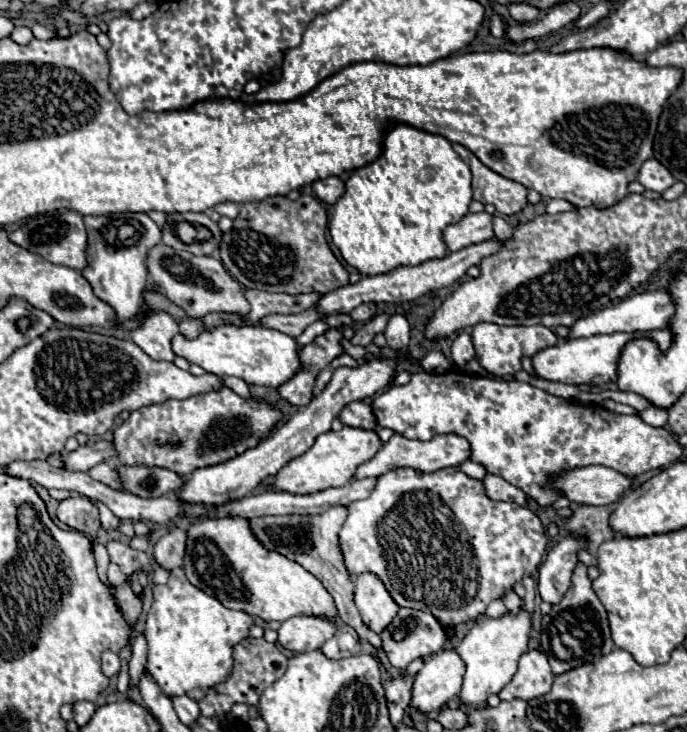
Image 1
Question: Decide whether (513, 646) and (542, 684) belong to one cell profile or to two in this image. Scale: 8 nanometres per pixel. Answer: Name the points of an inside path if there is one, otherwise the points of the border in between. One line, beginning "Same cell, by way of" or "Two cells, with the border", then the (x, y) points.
Two cells, with the border (499, 695), (499, 692), (509, 684), (517, 673), (521, 654), (524, 654), (530, 647)

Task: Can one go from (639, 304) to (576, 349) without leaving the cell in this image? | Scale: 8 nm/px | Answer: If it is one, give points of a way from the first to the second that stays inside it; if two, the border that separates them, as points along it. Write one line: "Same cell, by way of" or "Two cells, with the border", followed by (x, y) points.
Two cells, with the border (568, 339), (574, 340), (617, 332), (632, 334), (635, 332), (643, 333), (666, 329)

